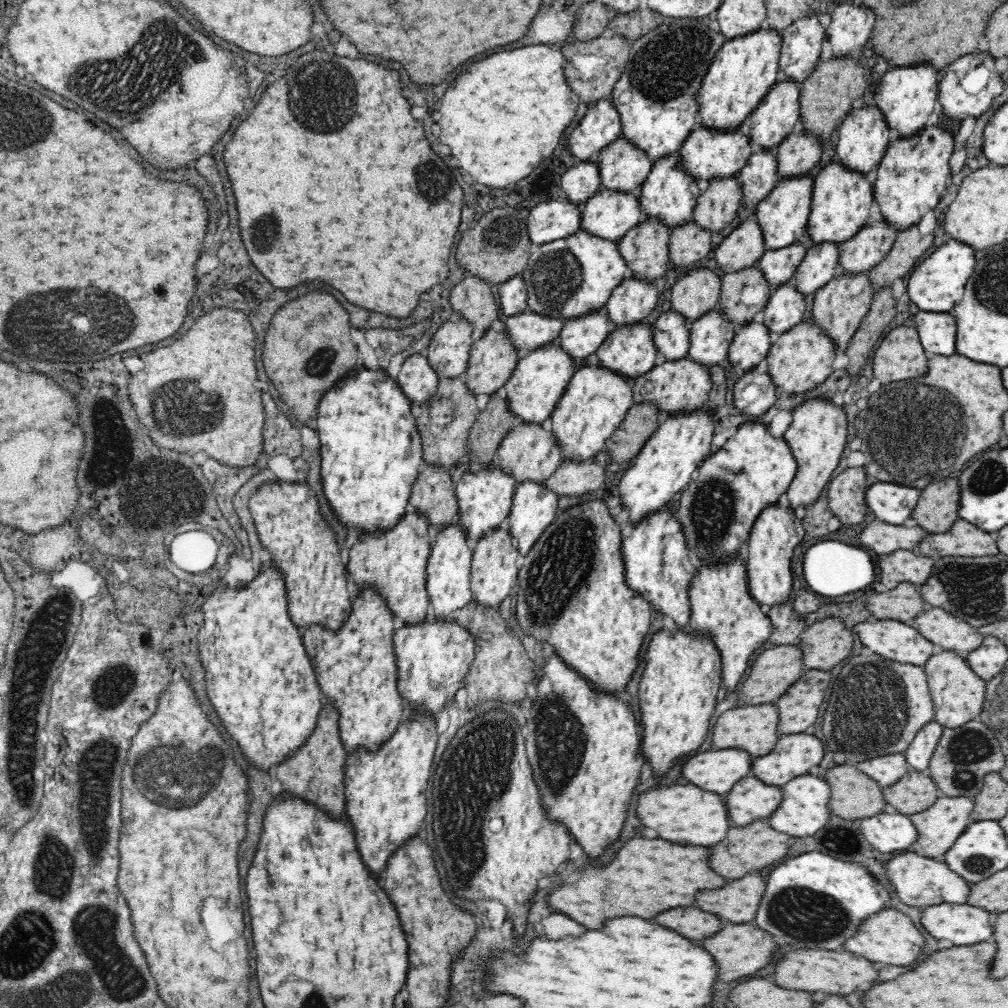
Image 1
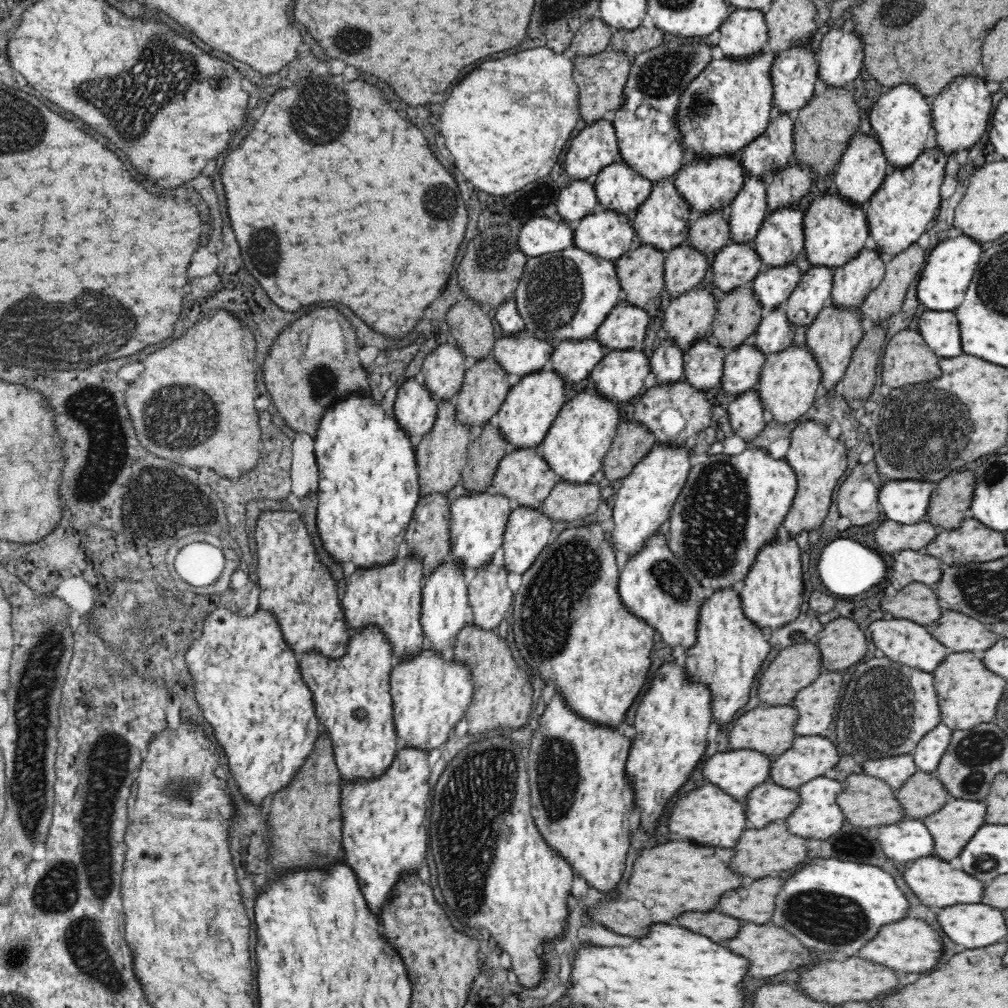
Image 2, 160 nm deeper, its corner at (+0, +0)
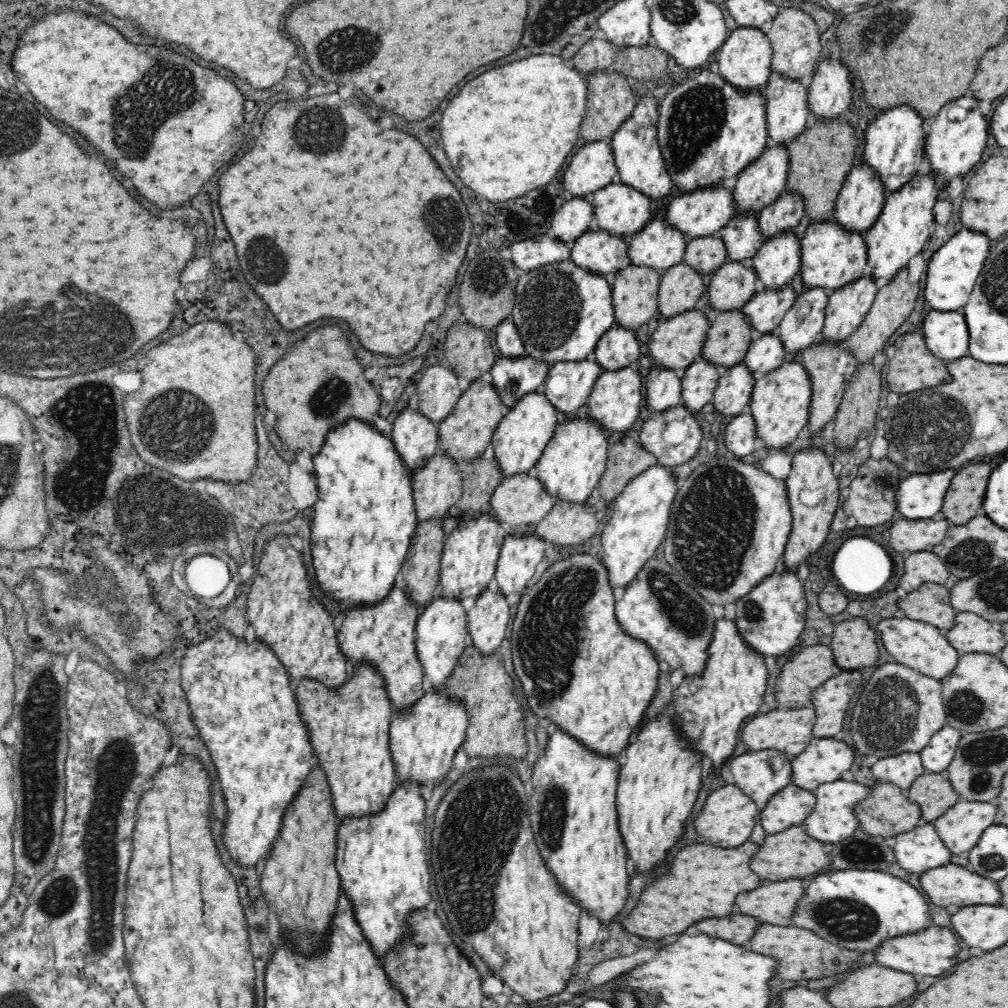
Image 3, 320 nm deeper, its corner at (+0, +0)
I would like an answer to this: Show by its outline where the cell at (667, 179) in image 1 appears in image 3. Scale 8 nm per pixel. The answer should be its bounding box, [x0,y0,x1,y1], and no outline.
[627,205,688,276]

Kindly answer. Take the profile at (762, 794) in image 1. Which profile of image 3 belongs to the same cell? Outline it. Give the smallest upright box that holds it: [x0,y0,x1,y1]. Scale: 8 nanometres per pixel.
[759,783,816,835]

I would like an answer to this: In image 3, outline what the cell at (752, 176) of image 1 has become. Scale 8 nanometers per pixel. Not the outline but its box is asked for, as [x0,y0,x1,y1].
[718,215,765,263]

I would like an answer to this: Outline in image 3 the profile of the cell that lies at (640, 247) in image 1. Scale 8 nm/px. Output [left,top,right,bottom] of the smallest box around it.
[610,265,660,332]

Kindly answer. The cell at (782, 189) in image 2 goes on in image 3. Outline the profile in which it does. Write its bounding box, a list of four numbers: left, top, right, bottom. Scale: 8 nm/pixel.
[758,191,804,242]

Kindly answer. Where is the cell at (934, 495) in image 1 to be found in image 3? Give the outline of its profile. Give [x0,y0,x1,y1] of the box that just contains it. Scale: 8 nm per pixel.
[943,464,993,525]

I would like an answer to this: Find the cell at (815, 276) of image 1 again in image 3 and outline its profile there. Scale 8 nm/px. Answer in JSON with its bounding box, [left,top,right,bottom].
[776,288,829,355]

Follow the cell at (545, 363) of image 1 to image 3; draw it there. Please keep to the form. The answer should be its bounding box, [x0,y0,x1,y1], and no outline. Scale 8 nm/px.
[490,392,560,478]

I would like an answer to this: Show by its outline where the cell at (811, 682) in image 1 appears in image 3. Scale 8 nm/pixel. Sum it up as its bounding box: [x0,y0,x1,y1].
[812,670,862,738]

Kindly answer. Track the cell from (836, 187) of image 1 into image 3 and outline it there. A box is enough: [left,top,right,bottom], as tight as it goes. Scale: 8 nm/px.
[799,221,869,292]

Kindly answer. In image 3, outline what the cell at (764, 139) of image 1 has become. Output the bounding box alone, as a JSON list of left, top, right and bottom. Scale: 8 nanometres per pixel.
[732,144,789,219]

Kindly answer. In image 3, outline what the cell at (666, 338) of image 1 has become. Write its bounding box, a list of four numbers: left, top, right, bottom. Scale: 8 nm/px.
[646,368,682,415]

